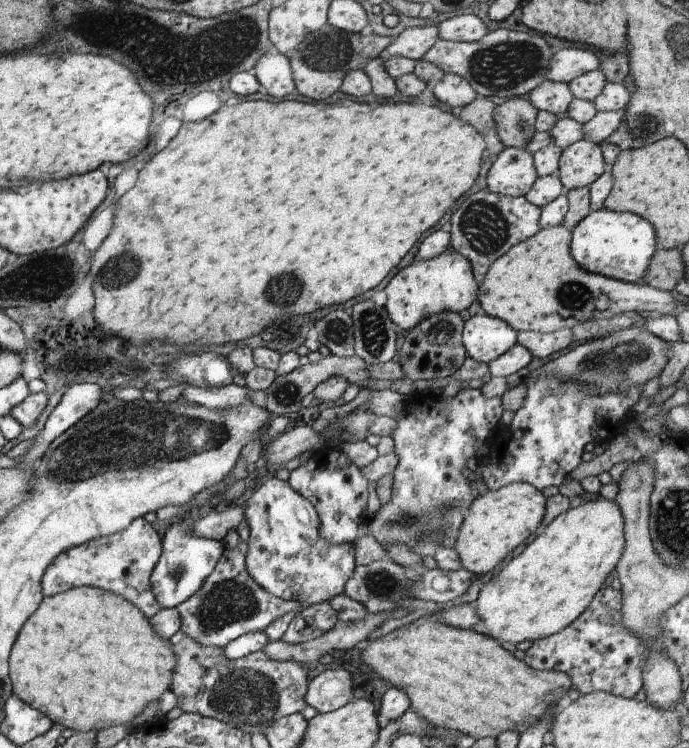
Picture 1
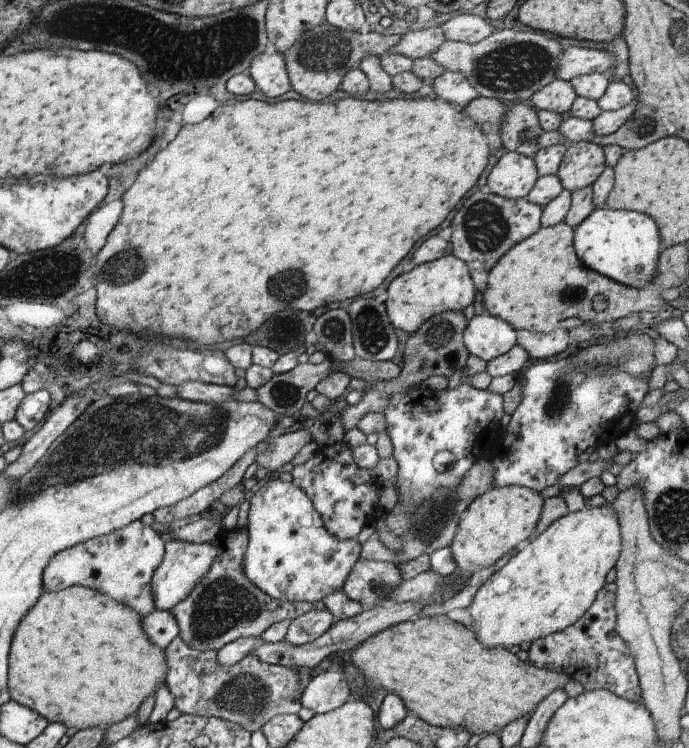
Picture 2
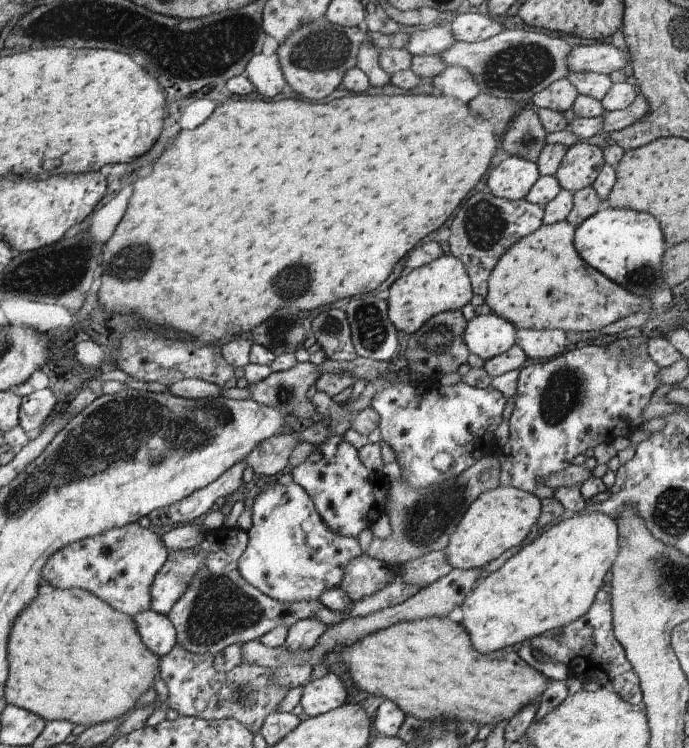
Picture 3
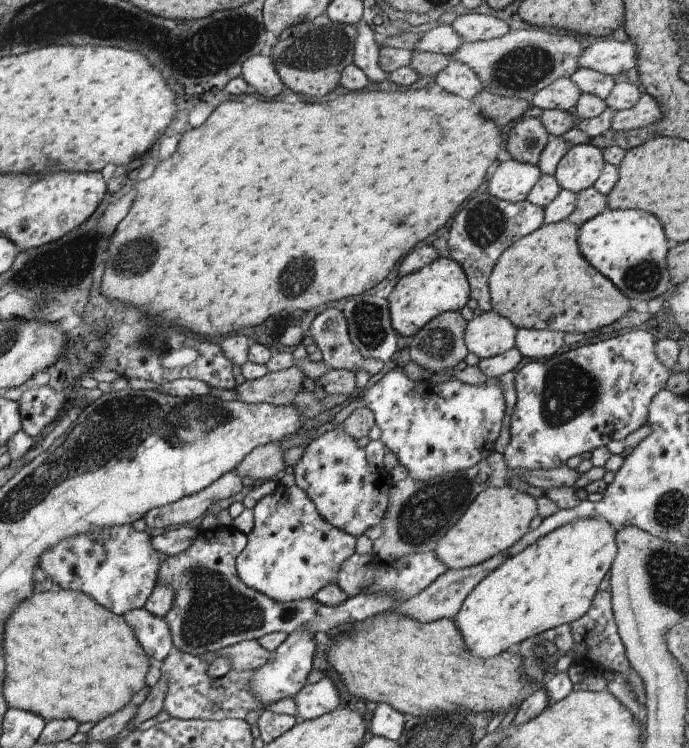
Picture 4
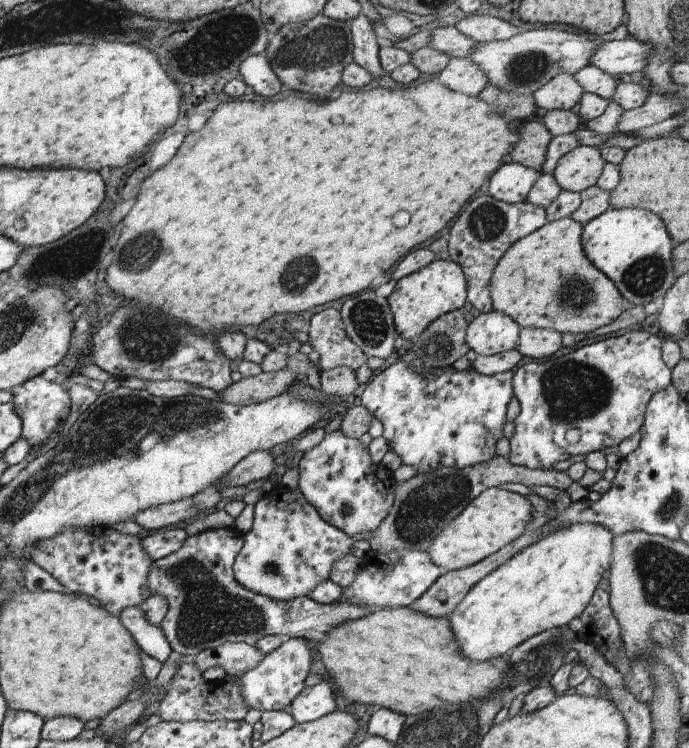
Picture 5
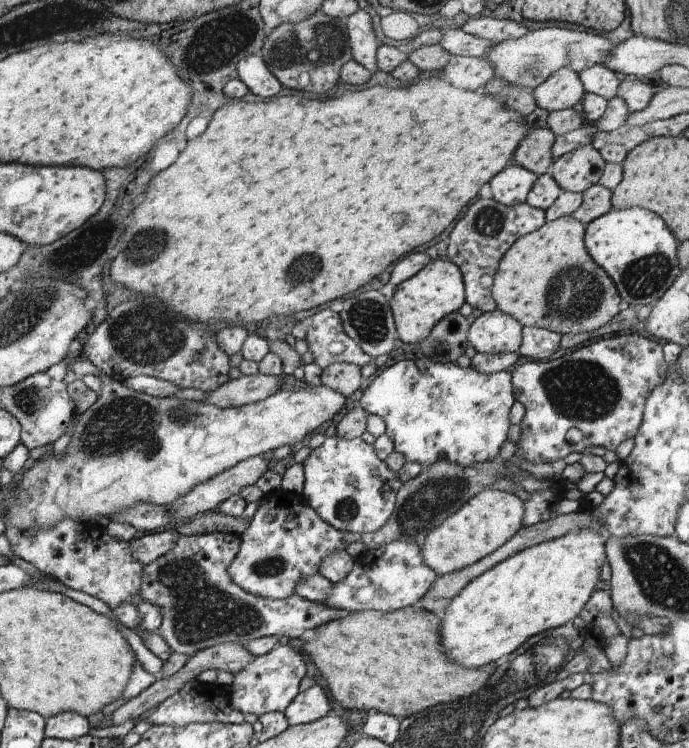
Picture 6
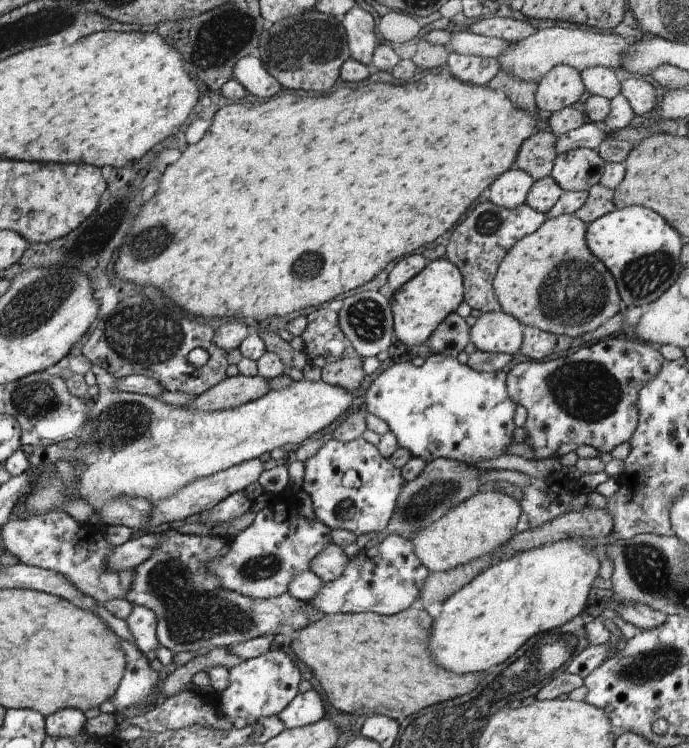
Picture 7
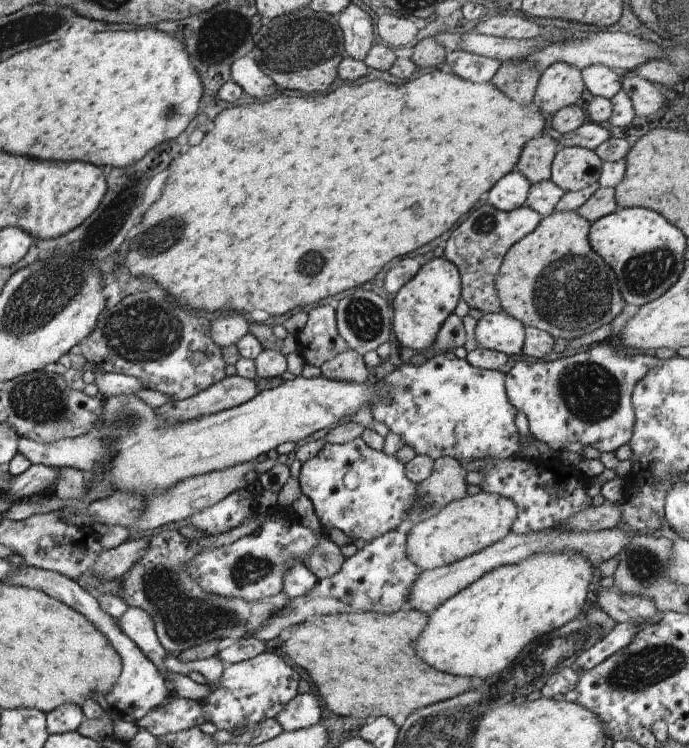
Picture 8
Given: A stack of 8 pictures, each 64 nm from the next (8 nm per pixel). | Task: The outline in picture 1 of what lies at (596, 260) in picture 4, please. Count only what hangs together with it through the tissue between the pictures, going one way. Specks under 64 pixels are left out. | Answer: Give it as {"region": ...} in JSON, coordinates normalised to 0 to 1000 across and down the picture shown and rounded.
{"region":[[[872,278],[856,282],[829,306],[826,338],[851,364],[925,380],[932,377],[942,350],[954,336],[951,324],[951,307],[942,294],[916,283]]]}

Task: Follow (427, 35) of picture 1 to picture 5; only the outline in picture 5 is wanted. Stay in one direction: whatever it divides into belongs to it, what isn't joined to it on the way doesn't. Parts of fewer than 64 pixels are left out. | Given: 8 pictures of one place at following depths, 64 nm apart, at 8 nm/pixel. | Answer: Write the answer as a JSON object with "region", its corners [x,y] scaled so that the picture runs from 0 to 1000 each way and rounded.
{"region":[[[637,35],[624,43],[621,61],[650,76],[675,76],[692,57],[669,45],[659,35]]]}

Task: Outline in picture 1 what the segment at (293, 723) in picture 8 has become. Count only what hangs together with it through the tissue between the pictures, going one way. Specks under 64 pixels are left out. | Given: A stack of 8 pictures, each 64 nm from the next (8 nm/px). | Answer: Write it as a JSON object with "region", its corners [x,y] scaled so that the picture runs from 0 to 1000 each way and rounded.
{"region":[[[498,893],[473,894],[457,901],[447,914],[441,937],[460,953],[475,953],[508,939],[512,933],[509,904]]]}

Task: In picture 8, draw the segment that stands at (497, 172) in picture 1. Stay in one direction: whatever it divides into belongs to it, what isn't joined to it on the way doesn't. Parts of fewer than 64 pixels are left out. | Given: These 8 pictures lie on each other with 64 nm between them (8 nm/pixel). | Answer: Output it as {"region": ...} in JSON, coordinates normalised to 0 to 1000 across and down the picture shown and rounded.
{"region":[[[746,227],[737,230],[724,243],[727,246],[717,246],[707,257],[707,270],[716,274],[716,278],[740,282],[765,273],[766,255],[772,246],[766,237]]]}

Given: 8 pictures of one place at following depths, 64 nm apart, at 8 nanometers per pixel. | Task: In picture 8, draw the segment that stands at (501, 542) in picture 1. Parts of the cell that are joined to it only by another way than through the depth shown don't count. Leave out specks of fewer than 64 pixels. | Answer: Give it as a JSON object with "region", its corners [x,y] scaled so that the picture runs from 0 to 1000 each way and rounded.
{"region":[[[704,656],[655,670],[631,690],[598,703],[589,715],[589,742],[614,762],[662,753],[731,721],[742,711],[749,684],[743,668]]]}

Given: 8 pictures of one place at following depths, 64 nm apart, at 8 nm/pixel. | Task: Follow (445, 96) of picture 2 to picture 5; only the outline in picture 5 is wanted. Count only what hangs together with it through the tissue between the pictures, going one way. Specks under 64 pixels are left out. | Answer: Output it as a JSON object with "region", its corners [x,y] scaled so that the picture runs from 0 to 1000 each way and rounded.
{"region":[[[653,76],[649,88],[631,102],[634,110],[682,130],[695,127],[708,104],[695,87],[675,76]]]}

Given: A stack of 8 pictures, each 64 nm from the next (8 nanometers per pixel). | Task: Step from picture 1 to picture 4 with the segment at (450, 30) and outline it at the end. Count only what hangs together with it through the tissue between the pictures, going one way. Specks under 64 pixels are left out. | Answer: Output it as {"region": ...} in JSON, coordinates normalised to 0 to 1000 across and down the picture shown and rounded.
{"region":[[[695,16],[665,19],[653,33],[675,56],[729,49],[739,43],[734,29],[716,21],[716,19]]]}

